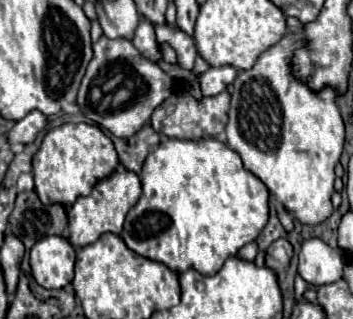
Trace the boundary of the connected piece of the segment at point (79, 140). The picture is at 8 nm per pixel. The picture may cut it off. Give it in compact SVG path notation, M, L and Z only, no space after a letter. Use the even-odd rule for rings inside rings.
M65 123L43 137L43 143L33 157L35 191L45 205L73 205L77 197L89 195L97 181L111 175L117 165L119 159L113 141L97 125Z

